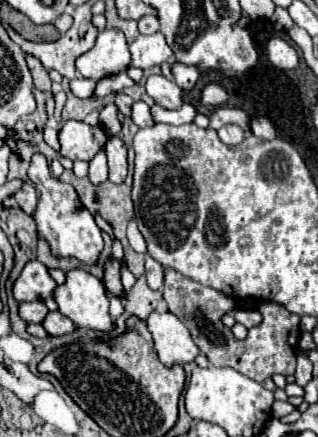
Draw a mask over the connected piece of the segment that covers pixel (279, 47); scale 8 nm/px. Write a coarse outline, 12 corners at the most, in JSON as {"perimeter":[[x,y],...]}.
{"perimeter":[[280,37],[266,45],[268,61],[278,69],[294,69],[298,53]]}

